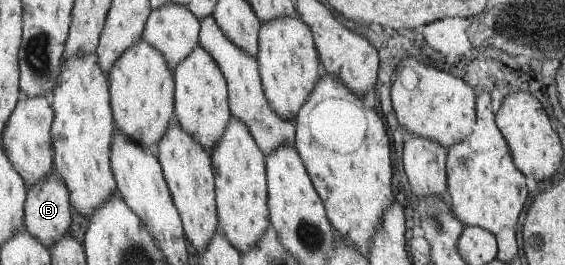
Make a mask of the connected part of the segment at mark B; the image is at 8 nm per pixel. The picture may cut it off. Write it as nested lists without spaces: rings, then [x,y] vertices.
[[[51,173],[38,185],[32,185],[25,202],[26,232],[49,249],[70,226],[69,191],[56,174]]]

